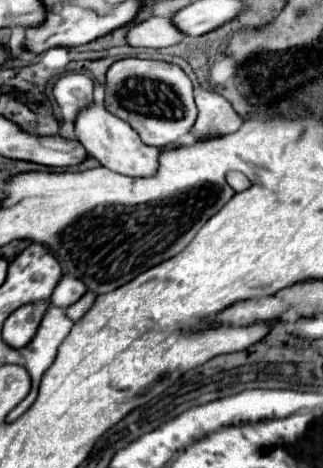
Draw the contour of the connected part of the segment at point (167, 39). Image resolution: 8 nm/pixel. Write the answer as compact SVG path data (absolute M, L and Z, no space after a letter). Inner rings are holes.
M149 18L133 26L127 34L129 46L147 46L147 48L165 48L181 42L185 34L173 24L173 18Z

